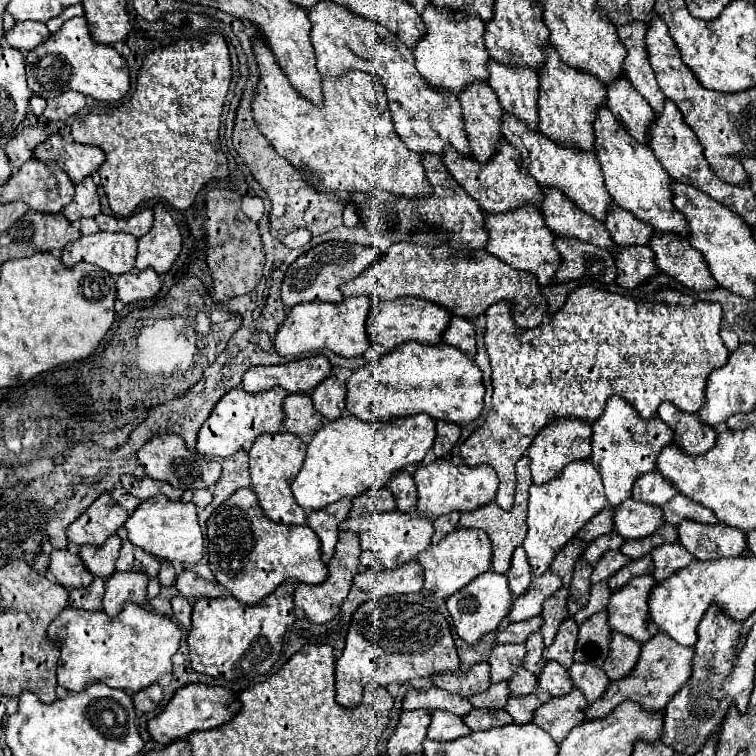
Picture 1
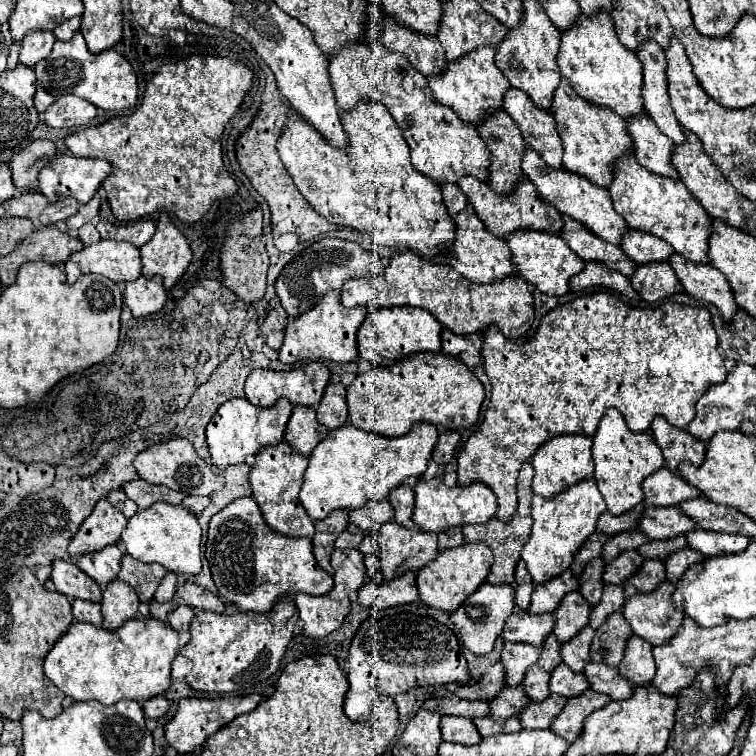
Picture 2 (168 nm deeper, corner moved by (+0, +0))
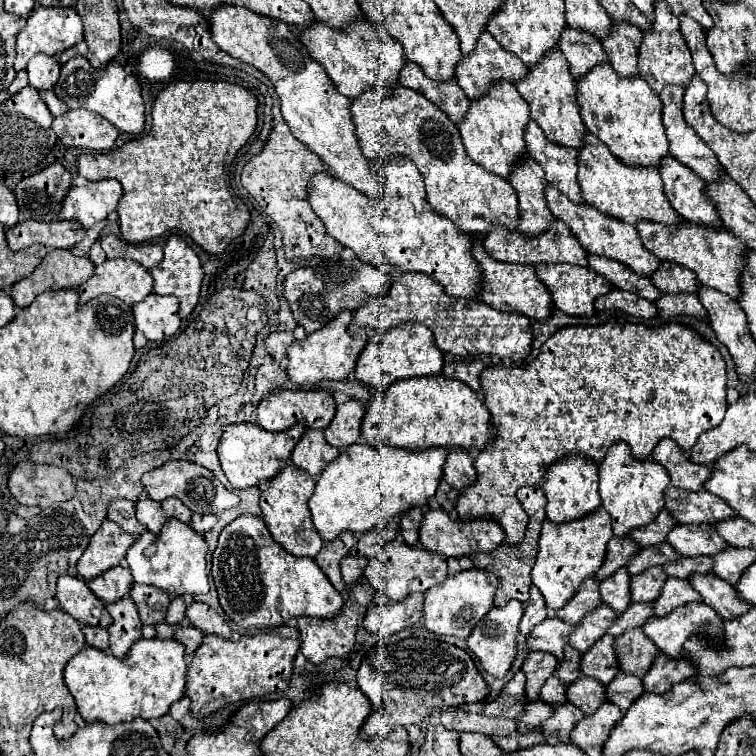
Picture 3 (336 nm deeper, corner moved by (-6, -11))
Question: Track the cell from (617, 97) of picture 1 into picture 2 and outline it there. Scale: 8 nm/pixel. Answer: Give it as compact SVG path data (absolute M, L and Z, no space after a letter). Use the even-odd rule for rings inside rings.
M642 115L636 119L628 119L628 133L634 139L636 161L642 167L662 177L680 177L670 161L674 143L664 133L660 133L660 129L656 127L656 123L652 123L650 117Z

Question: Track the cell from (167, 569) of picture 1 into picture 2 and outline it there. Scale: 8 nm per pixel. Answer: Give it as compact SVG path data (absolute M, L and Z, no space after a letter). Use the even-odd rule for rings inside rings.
M166 573L166 577L162 579L162 583L158 585L154 593L154 599L158 603L166 603L174 597L174 593L176 593L176 573Z

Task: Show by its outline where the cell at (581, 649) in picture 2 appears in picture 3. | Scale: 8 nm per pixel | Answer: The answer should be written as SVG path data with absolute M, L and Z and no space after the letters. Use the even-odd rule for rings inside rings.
M602 636L588 652L584 652L580 658L580 670L602 684L608 684L620 670L614 656L614 636Z

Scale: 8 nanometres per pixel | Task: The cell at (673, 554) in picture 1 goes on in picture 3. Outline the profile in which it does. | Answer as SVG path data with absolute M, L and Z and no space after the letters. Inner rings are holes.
M712 572L692 574L690 584L702 596L702 600L710 608L714 608L718 612L718 616L722 616L722 618L734 618L734 616L750 610L750 608L746 608L746 604L742 604L742 600L738 600L738 596L734 596L732 584L728 584L726 580L722 580L720 576L716 576Z

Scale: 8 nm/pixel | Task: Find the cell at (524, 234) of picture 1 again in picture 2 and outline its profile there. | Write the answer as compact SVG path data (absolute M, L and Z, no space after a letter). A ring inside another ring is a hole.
M516 231L506 237L508 247L512 249L512 263L516 265L518 273L536 289L540 289L546 295L566 295L570 291L568 281L578 275L584 269L584 261L572 253L572 249L556 235L542 233L542 231Z

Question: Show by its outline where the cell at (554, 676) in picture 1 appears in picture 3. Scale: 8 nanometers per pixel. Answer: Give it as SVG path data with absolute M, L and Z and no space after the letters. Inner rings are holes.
M580 676L574 684L566 688L566 700L574 706L578 706L584 714L596 712L604 702L604 686L588 676Z

